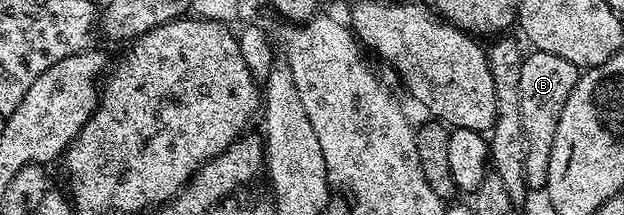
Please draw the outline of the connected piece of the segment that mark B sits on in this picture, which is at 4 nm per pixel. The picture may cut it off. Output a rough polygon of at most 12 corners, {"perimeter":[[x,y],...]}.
{"perimeter":[[543,50],[520,68],[531,191],[548,180],[552,140],[579,67]]}

